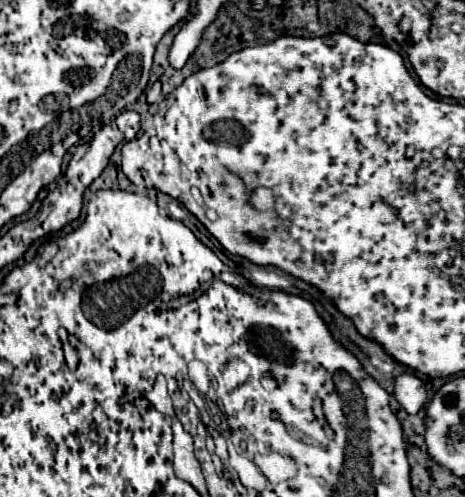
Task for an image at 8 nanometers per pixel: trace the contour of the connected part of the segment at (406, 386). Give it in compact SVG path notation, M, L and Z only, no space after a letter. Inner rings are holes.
M404 372L404 374L400 374L396 378L394 396L396 396L396 400L402 404L402 408L408 414L416 414L424 406L424 402L426 402L424 382L418 376Z

